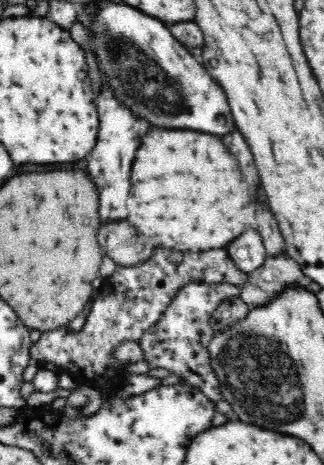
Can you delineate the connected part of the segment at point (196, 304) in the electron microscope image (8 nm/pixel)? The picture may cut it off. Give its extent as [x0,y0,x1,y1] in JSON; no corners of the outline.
[137,282,240,403]

